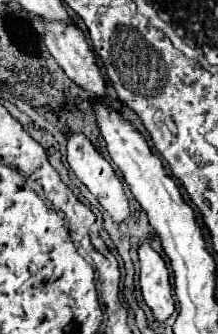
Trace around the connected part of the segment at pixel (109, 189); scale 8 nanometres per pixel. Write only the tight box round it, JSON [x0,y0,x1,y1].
[66,132,130,222]

